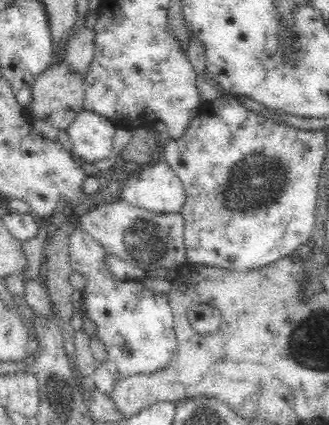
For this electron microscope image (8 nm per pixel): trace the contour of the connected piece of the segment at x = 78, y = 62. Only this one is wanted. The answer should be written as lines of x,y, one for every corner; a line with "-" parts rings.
82,24
78,32
70,39
65,61
71,66
71,70
77,70
79,74
87,74
95,55
95,36
94,30
85,28

